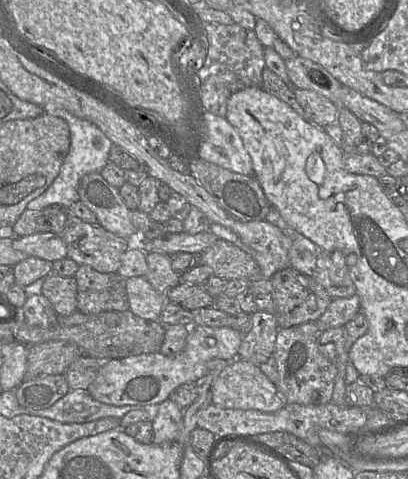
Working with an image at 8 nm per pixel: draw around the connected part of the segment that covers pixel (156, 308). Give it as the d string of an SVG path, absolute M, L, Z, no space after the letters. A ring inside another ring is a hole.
M143 276L126 278L129 310L150 321L159 321L166 295L156 291Z

